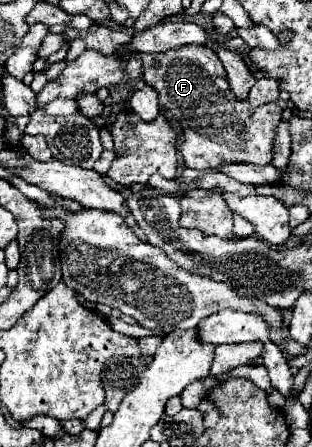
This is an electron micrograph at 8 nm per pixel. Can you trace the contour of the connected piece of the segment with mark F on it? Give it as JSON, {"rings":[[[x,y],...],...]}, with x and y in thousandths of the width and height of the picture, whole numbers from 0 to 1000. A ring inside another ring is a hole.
{"rings":[[[404,98],[372,107],[372,121],[391,134],[442,130],[455,134],[455,174],[468,188],[481,188],[506,206],[513,242],[532,260],[558,264],[583,286],[583,313],[571,327],[571,340],[583,345],[583,358],[603,376],[660,380],[692,376],[712,362],[801,362],[801,367],[865,367],[872,358],[872,313],[878,313],[878,286],[904,264],[904,242],[885,228],[859,228],[846,237],[827,237],[814,251],[801,251],[801,228],[750,219],[750,206],[737,201],[718,148],[705,130],[686,121],[667,103],[583,103],[538,116],[506,121],[429,121],[429,112],[404,112]]]}

